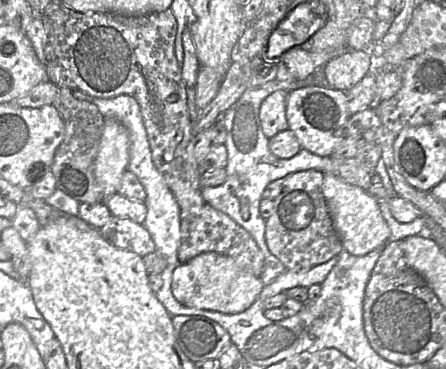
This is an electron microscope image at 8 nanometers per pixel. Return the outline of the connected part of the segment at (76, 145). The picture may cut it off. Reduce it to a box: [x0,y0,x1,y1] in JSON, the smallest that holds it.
[50,87,104,203]

